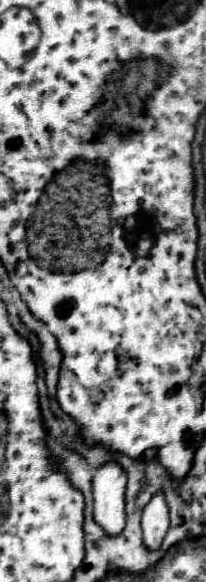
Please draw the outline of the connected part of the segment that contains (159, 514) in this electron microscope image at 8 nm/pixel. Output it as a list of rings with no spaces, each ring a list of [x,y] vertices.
[[[157,491],[151,501],[143,507],[141,515],[143,543],[147,549],[159,549],[167,529],[169,529],[169,507],[163,491]]]

